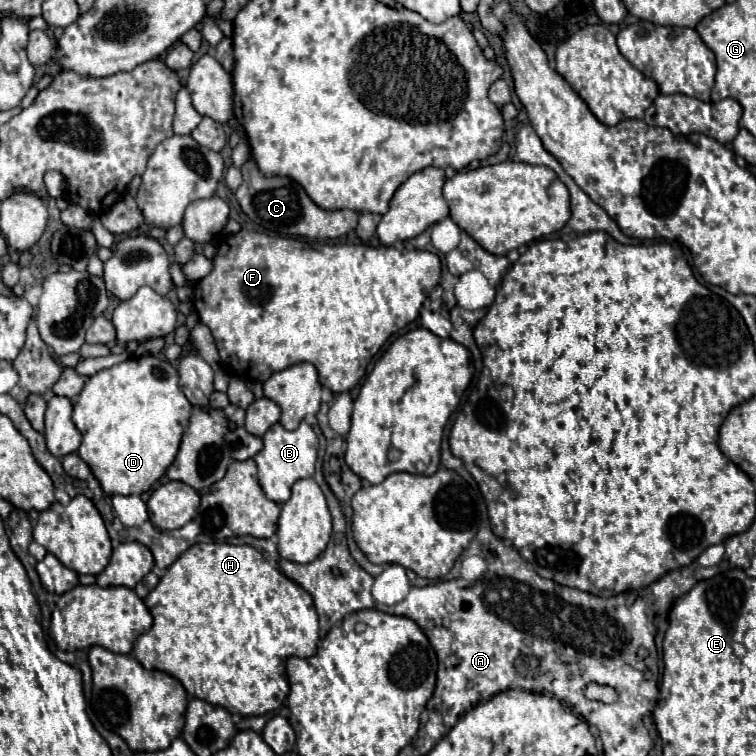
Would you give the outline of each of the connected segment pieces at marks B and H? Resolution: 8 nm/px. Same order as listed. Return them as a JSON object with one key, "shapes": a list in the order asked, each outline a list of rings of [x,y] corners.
{"shapes":[[[[302,421],[298,425],[298,429],[294,429],[294,431],[288,431],[280,423],[276,423],[262,435],[262,441],[264,441],[264,447],[254,457],[254,461],[258,465],[260,487],[268,499],[272,499],[276,503],[284,503],[290,497],[290,487],[298,479],[314,475],[314,463],[318,457],[318,437],[312,431],[312,427],[306,421]]],[[[196,543],[192,547],[188,547],[168,569],[166,575],[160,579],[160,583],[148,593],[148,597],[144,599],[146,607],[150,609],[152,617],[154,617],[154,625],[148,633],[140,635],[134,641],[134,649],[132,655],[136,655],[136,659],[146,667],[146,669],[160,669],[164,673],[170,673],[172,677],[176,677],[184,689],[188,691],[190,697],[200,697],[202,701],[208,701],[212,705],[220,705],[224,709],[228,709],[230,713],[240,713],[240,715],[264,715],[268,711],[278,709],[286,697],[288,697],[288,681],[286,681],[286,661],[288,657],[312,657],[312,653],[316,653],[316,645],[318,645],[318,613],[314,609],[314,601],[312,595],[308,591],[304,591],[296,581],[288,579],[284,573],[280,573],[276,567],[272,567],[258,549],[254,549],[252,545],[230,545],[230,543]]]]}

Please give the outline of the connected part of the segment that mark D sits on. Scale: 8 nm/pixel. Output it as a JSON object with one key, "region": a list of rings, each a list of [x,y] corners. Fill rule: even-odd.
{"region":[[[154,355],[130,357],[92,375],[74,403],[74,425],[82,433],[80,457],[108,495],[148,491],[174,461],[192,405],[178,387],[178,371]]]}

